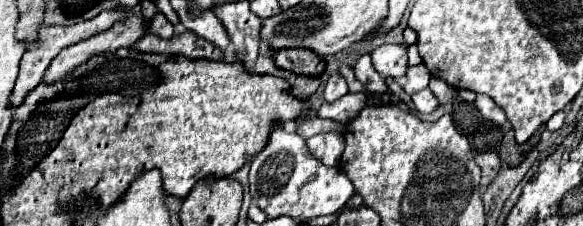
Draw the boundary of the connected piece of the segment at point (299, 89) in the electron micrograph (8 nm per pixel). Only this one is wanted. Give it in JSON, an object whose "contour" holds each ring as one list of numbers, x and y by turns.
{"contour":[[295,75,291,87,293,87,293,95,295,95,295,97,307,99,307,97,311,97,311,95,317,91,317,87,319,87,319,77]]}

